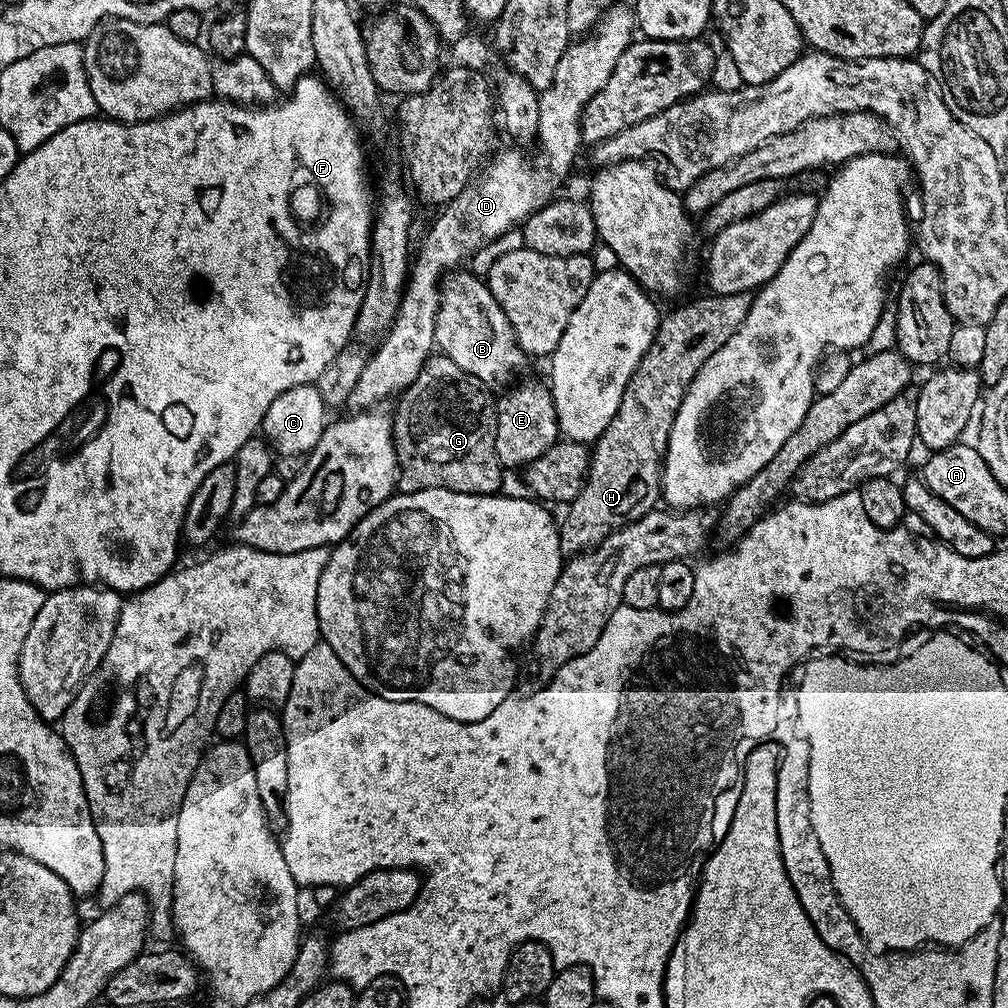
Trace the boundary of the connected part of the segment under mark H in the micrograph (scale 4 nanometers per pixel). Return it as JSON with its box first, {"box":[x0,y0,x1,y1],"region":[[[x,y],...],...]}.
{"box":[559,292,752,558],"region":[[[752,292],[707,295],[701,300],[692,300],[689,304],[674,309],[669,316],[665,315],[661,319],[654,342],[645,350],[642,362],[638,362],[638,366],[632,371],[630,382],[622,394],[622,402],[618,402],[618,414],[610,418],[610,426],[606,426],[606,430],[602,430],[600,437],[591,445],[588,476],[584,479],[582,490],[578,498],[567,505],[565,512],[568,513],[565,514],[564,521],[559,521],[561,557],[571,558],[595,549],[612,532],[634,523],[657,507],[662,496],[662,457],[668,448],[670,430],[678,414],[678,406],[682,406],[682,398],[690,382],[694,382],[698,370],[702,370],[706,358],[710,358],[714,350],[722,350],[722,346],[726,346],[730,334],[734,334],[734,330],[738,330],[738,326],[746,322],[746,314],[752,305]]]}

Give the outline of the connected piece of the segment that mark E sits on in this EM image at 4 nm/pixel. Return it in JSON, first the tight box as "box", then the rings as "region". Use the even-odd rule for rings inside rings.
{"box":[495,383,561,469],"region":[[[547,383],[515,384],[504,390],[509,392],[502,393],[495,401],[496,453],[505,469],[519,469],[542,458],[542,454],[549,452],[561,439],[551,387]]]}

